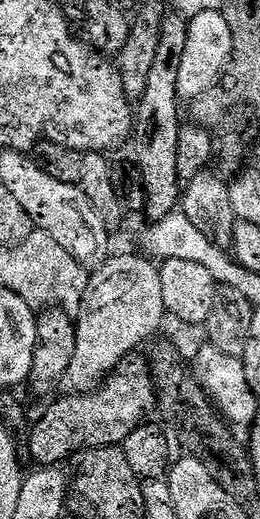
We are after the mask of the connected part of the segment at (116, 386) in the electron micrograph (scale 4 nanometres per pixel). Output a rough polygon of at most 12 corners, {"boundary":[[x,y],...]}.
{"boundary":[[126,361],[100,394],[57,400],[29,435],[35,464],[115,447],[143,408],[146,364]]}

